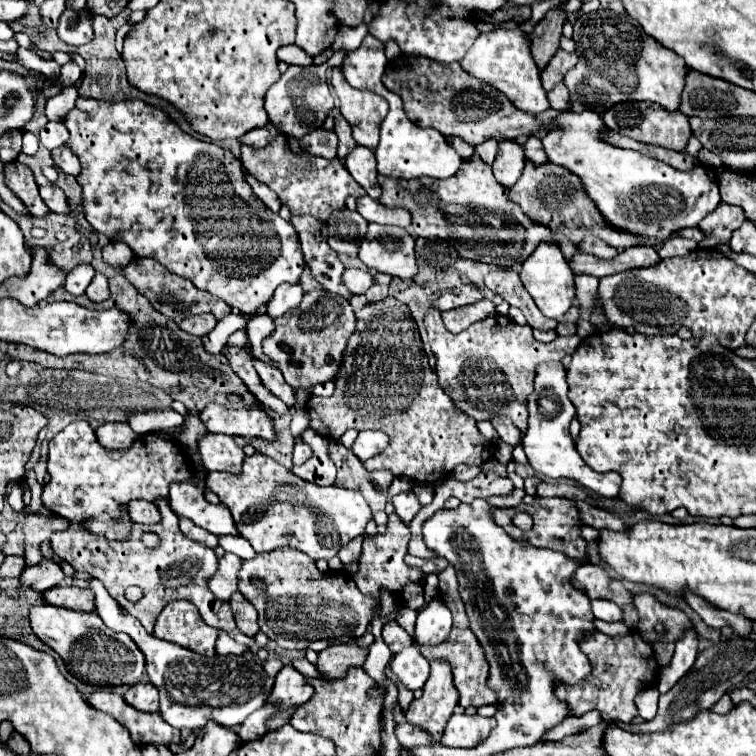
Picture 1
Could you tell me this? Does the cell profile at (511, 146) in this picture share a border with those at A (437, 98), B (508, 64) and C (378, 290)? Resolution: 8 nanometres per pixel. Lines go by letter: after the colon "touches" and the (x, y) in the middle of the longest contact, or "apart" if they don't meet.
A: touches (509, 139)
B: apart
C: apart

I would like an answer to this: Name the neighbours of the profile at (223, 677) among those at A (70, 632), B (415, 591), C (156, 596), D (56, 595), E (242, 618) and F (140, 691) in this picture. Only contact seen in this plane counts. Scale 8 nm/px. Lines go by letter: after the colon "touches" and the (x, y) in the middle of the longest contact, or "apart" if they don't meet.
A: touches (126, 635)
B: apart
C: touches (120, 605)
D: touches (94, 597)
E: apart
F: touches (157, 691)

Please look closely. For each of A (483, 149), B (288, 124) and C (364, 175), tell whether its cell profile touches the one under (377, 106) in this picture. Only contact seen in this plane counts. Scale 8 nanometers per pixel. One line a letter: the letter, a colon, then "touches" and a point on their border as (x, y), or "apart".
A: apart
B: touches (332, 90)
C: touches (366, 147)

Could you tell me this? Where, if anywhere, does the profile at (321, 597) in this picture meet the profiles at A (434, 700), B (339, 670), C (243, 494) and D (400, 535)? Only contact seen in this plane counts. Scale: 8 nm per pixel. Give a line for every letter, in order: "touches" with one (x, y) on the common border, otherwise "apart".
A: apart
B: touches (335, 644)
C: touches (290, 547)
D: touches (361, 591)

